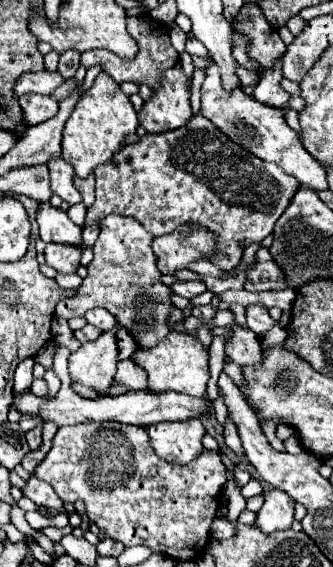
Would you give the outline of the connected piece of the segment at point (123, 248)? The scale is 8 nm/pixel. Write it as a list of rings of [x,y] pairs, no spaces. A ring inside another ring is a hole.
[[[108,215],[100,221],[100,235],[92,247],[94,259],[88,267],[88,275],[78,289],[78,295],[64,299],[56,305],[56,315],[64,319],[80,317],[90,309],[108,309],[116,321],[130,331],[130,335],[140,343],[140,349],[154,347],[170,333],[166,323],[170,311],[174,309],[170,295],[172,289],[160,281],[160,271],[156,267],[156,255],[152,253],[152,233],[132,217]]]

